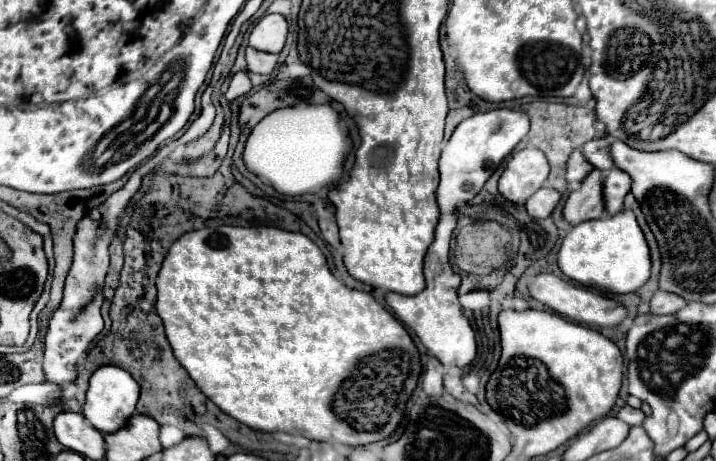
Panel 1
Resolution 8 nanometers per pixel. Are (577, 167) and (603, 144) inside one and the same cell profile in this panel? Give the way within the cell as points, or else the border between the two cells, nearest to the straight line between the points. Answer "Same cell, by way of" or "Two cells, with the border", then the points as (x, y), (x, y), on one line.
Two cells, with the border (581, 149), (582, 152), (585, 154), (586, 160), (589, 161), (589, 163), (593, 165), (594, 168)

